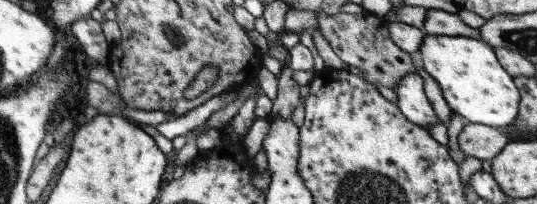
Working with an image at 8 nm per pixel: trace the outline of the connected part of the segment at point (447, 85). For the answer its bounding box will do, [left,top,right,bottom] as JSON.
[420,36,520,128]

